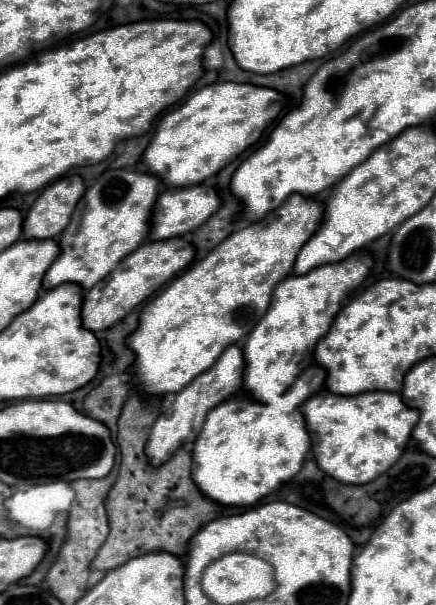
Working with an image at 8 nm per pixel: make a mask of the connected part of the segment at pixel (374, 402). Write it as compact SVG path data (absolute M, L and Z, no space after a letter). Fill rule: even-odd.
M320 389L300 407L300 411L306 419L318 467L346 485L364 485L386 473L402 455L418 419L416 411L408 411L400 395L390 391L366 391L344 397Z

